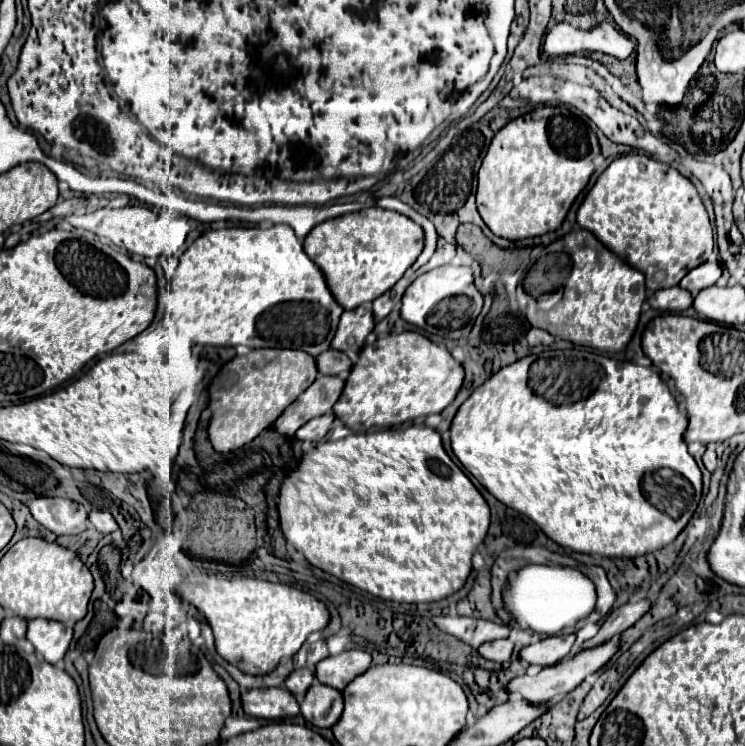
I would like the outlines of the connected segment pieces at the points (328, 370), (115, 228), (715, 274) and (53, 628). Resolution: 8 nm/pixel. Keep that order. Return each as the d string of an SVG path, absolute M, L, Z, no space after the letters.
M329 349L317 357L317 377L323 375L323 377L338 376L341 379L347 379L351 373L351 367L353 363L341 351L335 351L335 349Z
M127 205L123 209L103 207L95 213L83 217L71 217L71 225L89 229L97 235L111 239L115 245L123 245L129 253L141 257L161 257L161 255L183 255L185 239L191 231L191 219L173 211L151 211L143 205Z
M705 261L699 267L695 267L693 271L689 271L679 287L687 289L691 295L697 295L701 289L715 285L715 281L721 277L721 265L717 261Z
M31 619L27 639L33 643L35 653L39 653L47 663L57 663L65 657L73 631L59 621Z

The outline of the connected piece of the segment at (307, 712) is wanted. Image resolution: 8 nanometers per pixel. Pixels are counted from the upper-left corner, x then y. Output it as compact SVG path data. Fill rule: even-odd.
M313 681L313 687L309 687L301 701L301 713L315 727L333 727L343 713L343 695L333 687Z

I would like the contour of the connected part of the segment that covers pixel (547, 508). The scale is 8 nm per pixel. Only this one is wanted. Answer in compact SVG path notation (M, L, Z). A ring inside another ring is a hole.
M581 347L581 355L573 355L573 351L543 351L539 355L523 357L495 375L491 375L481 387L477 387L471 397L459 407L453 425L451 425L451 447L453 453L459 457L459 461L465 465L465 469L503 505L527 515L531 521L535 521L541 531L559 543L561 547L567 547L571 551L589 553L589 555L603 555L603 557L639 557L653 553L657 549L667 547L675 537L685 529L685 525L691 519L693 507L701 499L701 469L697 467L697 461L689 455L687 443L683 439L683 433L687 429L687 415L683 415L677 407L675 397L671 395L669 387L661 381L654 366L641 367L629 361L607 359L603 355L591 353L591 349ZM659 471L671 471L673 477L661 477Z

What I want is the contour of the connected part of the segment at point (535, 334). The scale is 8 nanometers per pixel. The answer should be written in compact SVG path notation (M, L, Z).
M531 325L527 333L525 333L525 337L531 347L538 345L549 346L555 341L555 335L551 335L551 333L545 331L545 329L533 327L533 325Z

